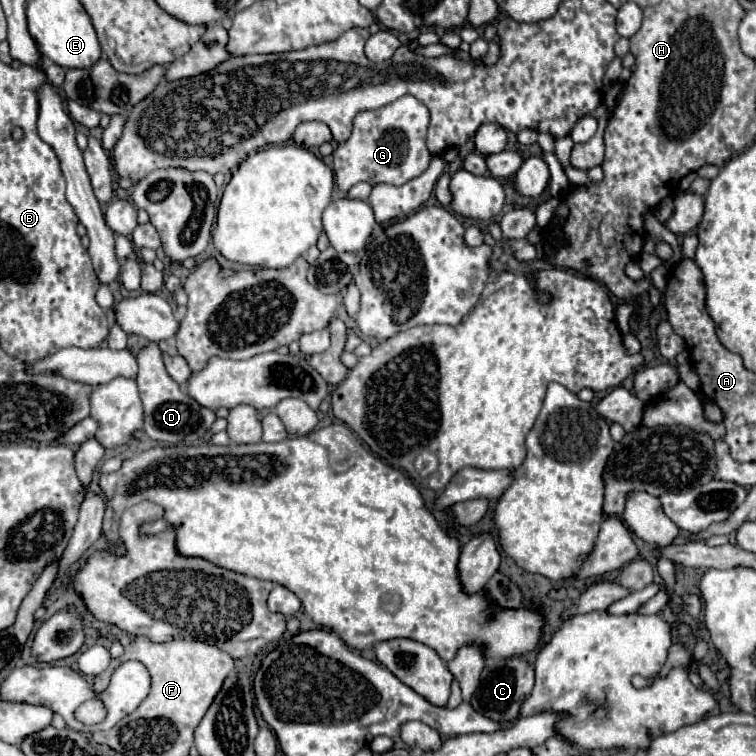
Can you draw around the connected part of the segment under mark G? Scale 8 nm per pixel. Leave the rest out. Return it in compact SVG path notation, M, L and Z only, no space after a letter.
M403 95L381 109L361 111L353 121L351 137L339 143L339 147L333 151L333 173L339 191L347 193L361 181L369 185L403 185L419 177L429 167L433 157L425 145L427 127L429 109L413 95Z

